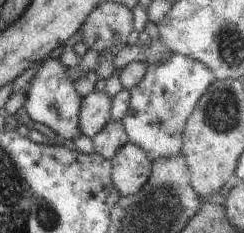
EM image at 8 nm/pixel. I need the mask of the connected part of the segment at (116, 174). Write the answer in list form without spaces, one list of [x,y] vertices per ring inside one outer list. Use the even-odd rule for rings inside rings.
[[[128,142],[111,159],[112,181],[121,196],[133,196],[151,179],[152,163],[137,146]]]

